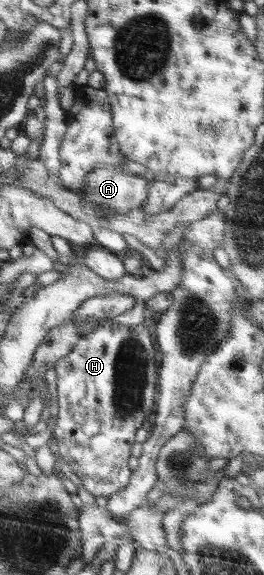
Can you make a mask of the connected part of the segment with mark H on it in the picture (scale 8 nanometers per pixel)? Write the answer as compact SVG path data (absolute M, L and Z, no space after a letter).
M100 323L92 332L82 335L76 347L58 360L54 368L59 417L52 431L59 454L92 495L109 498L128 485L133 473L128 467L130 448L135 443L137 431L155 410L158 365L150 331L142 324Z

